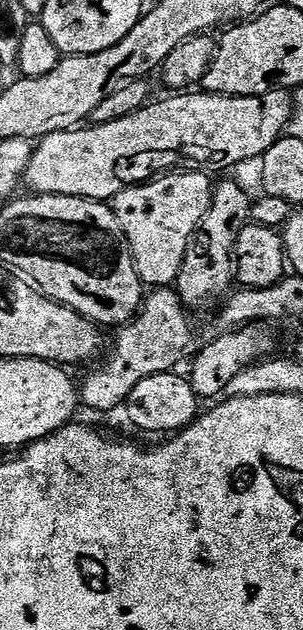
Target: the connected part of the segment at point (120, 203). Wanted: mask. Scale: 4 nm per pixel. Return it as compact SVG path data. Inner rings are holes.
M193 173L197 174L169 174L154 182L127 186L111 199L115 216L129 241L133 263L146 287L169 288L176 283L187 244L209 210L214 183L209 182L208 173Z

